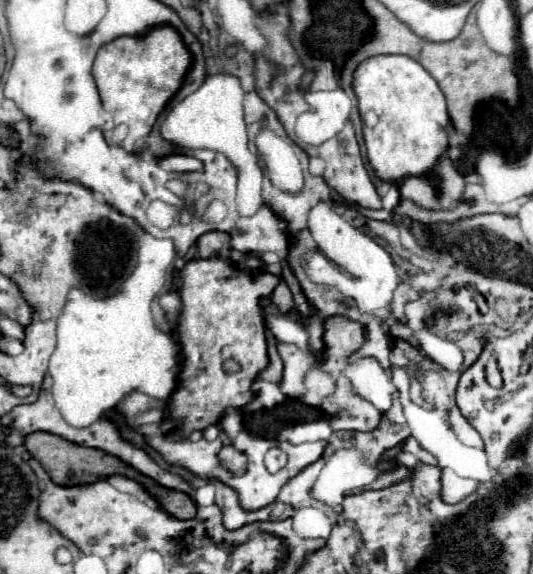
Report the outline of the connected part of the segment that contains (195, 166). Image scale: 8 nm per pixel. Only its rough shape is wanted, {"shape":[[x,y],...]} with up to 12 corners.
{"shape":[[170,154],[158,160],[168,172],[202,172],[198,158]]}

